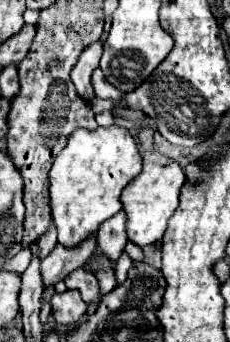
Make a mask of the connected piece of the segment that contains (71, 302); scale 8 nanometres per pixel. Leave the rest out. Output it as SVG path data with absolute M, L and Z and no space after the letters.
M67 289L65 293L53 291L51 307L53 307L53 319L59 325L73 325L73 323L77 323L85 315L85 311L87 311L85 301L79 297L79 293L75 293L75 289Z

